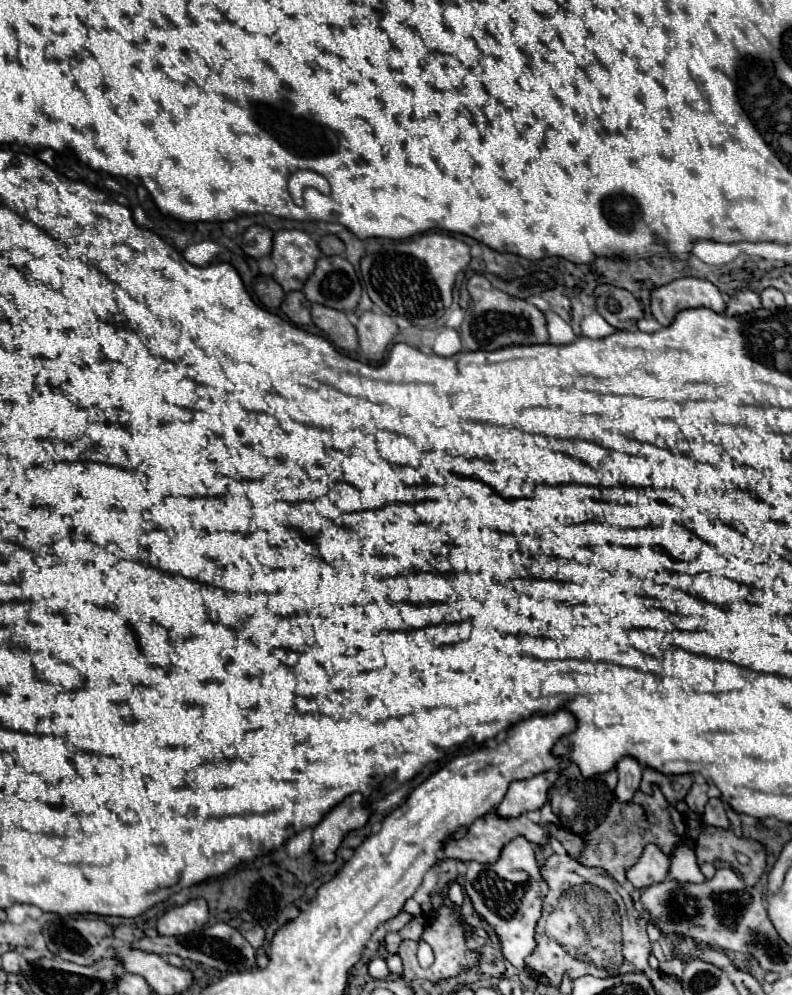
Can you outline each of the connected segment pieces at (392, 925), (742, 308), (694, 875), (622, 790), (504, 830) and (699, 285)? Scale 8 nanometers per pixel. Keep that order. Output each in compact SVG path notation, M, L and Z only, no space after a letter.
M399 912L395 918L389 918L389 920L385 922L385 930L387 930L387 932L397 932L397 930L401 930L411 918L413 918L413 916L407 914L407 912Z
M739 290L727 302L727 316L739 316L761 308L761 298L753 290Z
M679 844L671 852L671 868L669 876L679 882L703 882L705 876L699 870L699 864L695 862L695 852L689 848L689 844Z
M629 758L629 764L617 764L617 772L619 772L619 784L615 788L617 790L617 800L619 802L629 802L639 788L643 768L635 758Z
M489 812L481 818L477 818L465 832L463 838L455 840L445 840L443 842L443 856L445 858L455 858L455 860L463 860L463 862L481 862L481 864L489 864L489 862L495 862L501 854L501 848L505 846L505 842L517 838L517 834L523 834L525 838L529 838L529 842L533 844L543 844L545 840L549 840L549 834L535 822L531 822L525 814L517 816L517 818L501 818L497 816L497 812Z
M679 278L651 292L651 312L661 326L669 326L675 314L687 308L709 308L723 314L725 302L719 288L703 278Z

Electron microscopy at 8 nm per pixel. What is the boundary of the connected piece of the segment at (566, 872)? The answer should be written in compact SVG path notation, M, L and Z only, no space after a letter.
M553 854L543 866L541 866L541 874L545 878L545 882L549 884L549 892L543 900L543 916L547 916L549 912L555 910L555 906L559 904L559 898L575 884L583 884L589 876L601 874L601 870L597 868L585 868L581 866L575 858L571 858L569 854Z

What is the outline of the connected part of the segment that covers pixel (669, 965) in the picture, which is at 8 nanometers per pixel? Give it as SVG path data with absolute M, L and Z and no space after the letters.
M679 958L665 960L665 962L661 962L661 964L659 964L661 972L663 972L663 974L667 974L667 976L673 976L673 978L679 978L679 976L683 974L683 966L685 966L685 964L683 964Z

